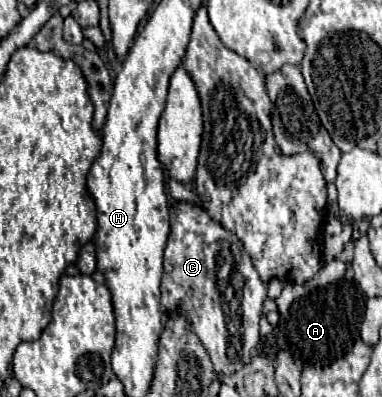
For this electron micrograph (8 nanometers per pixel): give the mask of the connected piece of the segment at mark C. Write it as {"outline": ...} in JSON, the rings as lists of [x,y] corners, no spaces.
{"outline":[[[175,202],[163,258],[161,306],[167,314],[179,308],[187,310],[187,320],[207,348],[217,374],[231,376],[249,364],[251,350],[259,344],[259,318],[265,298],[267,284],[257,276],[241,240],[221,228],[205,208]]]}

